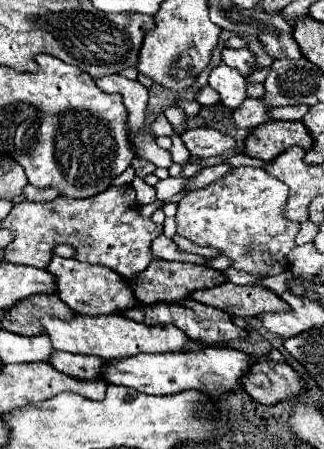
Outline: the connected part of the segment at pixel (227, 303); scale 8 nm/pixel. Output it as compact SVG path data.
M224 282L220 286L208 288L208 290L196 290L190 294L198 302L204 302L206 306L214 306L220 310L226 310L232 316L262 316L264 312L284 312L284 300L280 300L272 290L264 286L236 286L230 282Z

